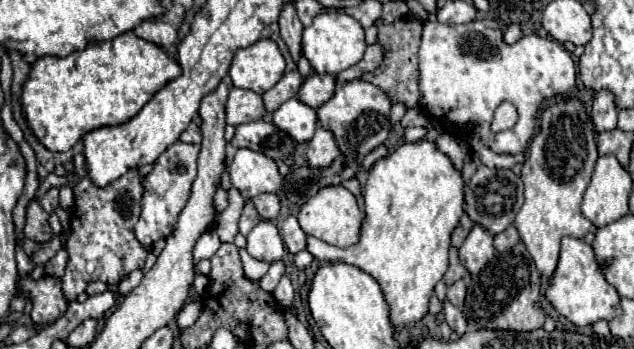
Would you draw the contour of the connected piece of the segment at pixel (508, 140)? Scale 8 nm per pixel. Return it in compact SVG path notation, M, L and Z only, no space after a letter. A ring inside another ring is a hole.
M480 19L480 21L470 21L464 25L444 25L438 21L426 21L424 31L422 31L422 45L420 45L420 91L422 91L422 109L440 123L456 123L456 129L460 133L474 133L484 143L494 151L494 153L522 153L528 145L528 141L534 135L534 119L540 103L546 97L556 97L564 95L574 87L576 81L576 71L574 71L574 61L572 55L564 49L562 43L544 39L538 35L526 35L514 45L506 45L502 41L502 33L492 19ZM510 101L518 109L518 125L514 125L508 131L492 133L490 123L494 117L494 109L502 103Z

